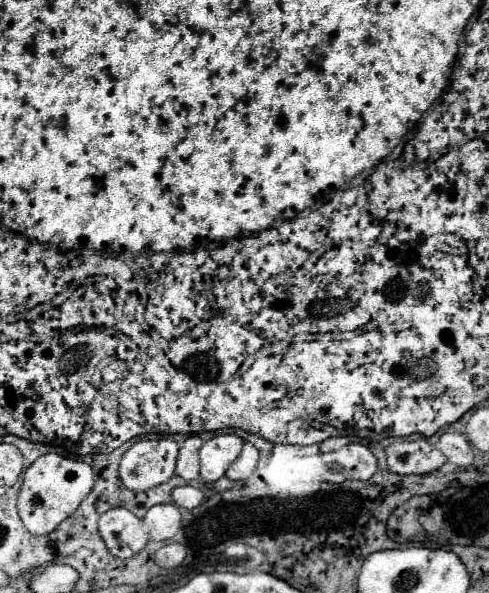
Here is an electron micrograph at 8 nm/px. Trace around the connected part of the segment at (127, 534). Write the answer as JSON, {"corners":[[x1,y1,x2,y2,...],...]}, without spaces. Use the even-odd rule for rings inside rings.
{"corners":[[111,508,99,518,99,534,107,550,117,558,131,558,147,544,141,520,127,508]]}

